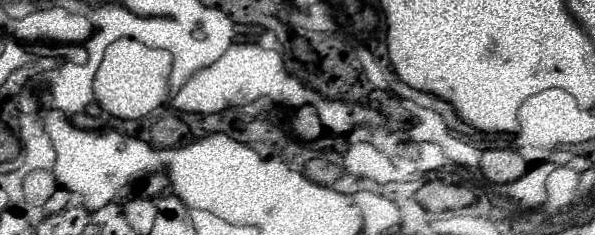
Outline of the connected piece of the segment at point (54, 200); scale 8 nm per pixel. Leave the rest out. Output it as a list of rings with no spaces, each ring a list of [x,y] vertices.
[[[59,187],[59,189],[49,197],[49,201],[43,205],[45,217],[47,217],[47,215],[53,215],[53,213],[59,213],[59,211],[67,205],[69,195],[71,195],[71,193],[69,193],[67,189],[61,189],[61,187]]]

